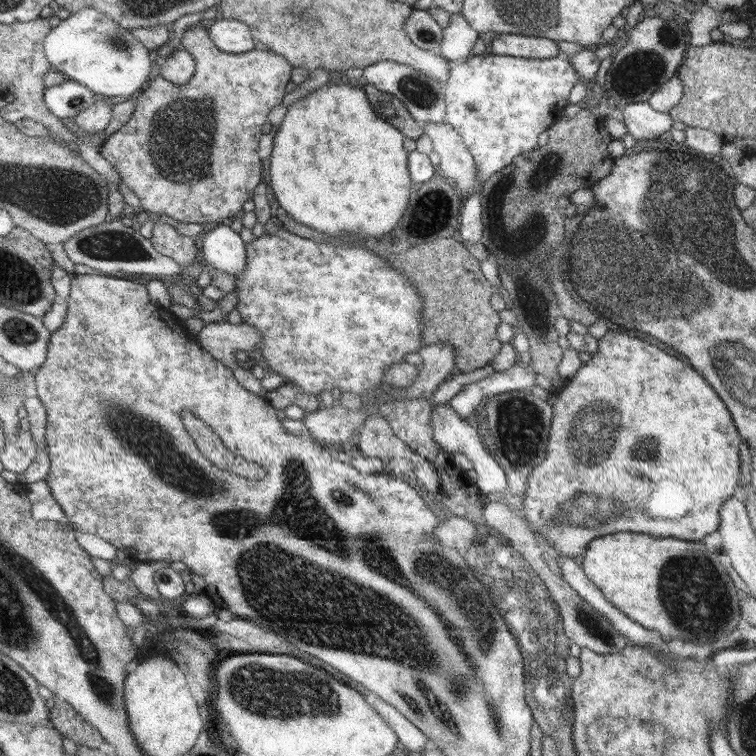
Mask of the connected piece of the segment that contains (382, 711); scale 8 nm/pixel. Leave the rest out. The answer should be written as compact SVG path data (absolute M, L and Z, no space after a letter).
M373 700L369 706L377 710L377 714L383 718L384 723L393 731L393 734L397 735L397 740L407 750L419 752L423 748L423 743L427 741L426 736L421 734L415 725L409 724L390 704L381 702L381 700Z

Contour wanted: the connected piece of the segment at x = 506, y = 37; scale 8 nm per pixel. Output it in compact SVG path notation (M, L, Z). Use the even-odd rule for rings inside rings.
M495 34L490 41L495 56L544 59L559 56L553 40L520 34Z

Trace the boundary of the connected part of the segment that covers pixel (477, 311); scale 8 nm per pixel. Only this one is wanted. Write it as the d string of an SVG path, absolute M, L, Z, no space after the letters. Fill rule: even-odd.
M439 238L437 242L427 242L427 244L417 244L411 250L403 254L395 254L389 260L389 266L399 270L401 274L410 282L415 293L421 299L421 342L420 346L431 344L450 344L455 354L454 370L457 373L472 372L477 368L482 368L495 358L499 352L499 342L495 340L495 326L499 324L499 314L489 306L489 296L491 296L491 286L485 282L485 278L479 272L479 264L464 247L451 238Z

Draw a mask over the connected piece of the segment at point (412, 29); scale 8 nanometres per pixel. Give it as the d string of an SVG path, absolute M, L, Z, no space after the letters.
M412 9L403 24L411 41L424 51L433 51L438 54L443 37L443 28L427 10Z

